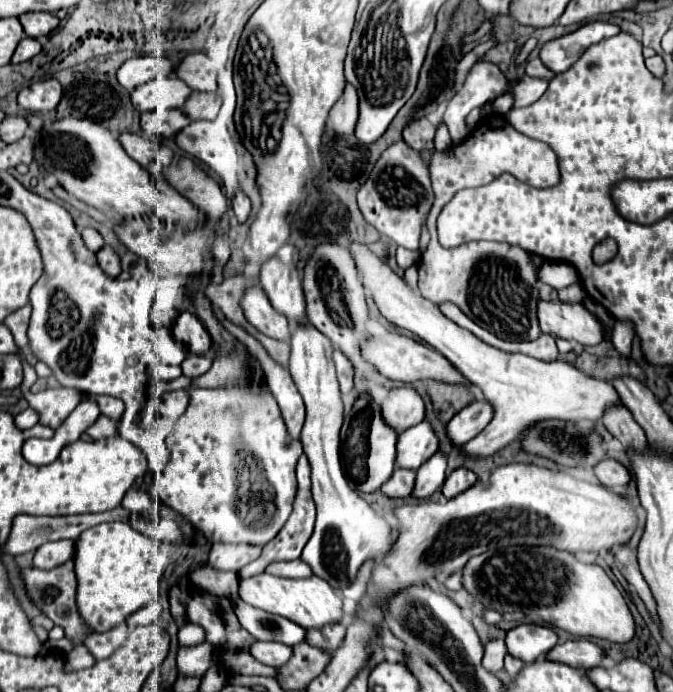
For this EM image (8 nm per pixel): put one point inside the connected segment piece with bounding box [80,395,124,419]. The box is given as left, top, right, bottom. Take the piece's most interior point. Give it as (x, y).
(110, 406)

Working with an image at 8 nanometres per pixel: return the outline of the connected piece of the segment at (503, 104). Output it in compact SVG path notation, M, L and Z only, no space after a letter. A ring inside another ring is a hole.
M500 95L500 97L496 97L494 101L492 101L492 109L496 111L496 113L500 113L500 115L504 115L504 113L508 113L510 109L514 107L514 97L512 95Z

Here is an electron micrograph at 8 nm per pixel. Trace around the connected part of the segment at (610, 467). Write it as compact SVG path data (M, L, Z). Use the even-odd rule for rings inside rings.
M604 459L594 465L594 475L604 487L626 487L630 481L630 471L614 461L614 459Z

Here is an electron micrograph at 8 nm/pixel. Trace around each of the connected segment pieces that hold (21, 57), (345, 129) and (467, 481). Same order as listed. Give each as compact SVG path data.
M24 37L24 39L18 43L18 49L16 49L14 57L12 57L12 63L28 61L28 59L36 57L40 51L42 51L42 45L40 45L36 39L32 39L32 37Z
M346 85L338 103L330 109L330 127L338 135L352 135L358 121L358 95Z
M458 467L454 469L448 477L446 477L446 483L442 487L442 493L446 499L452 499L456 497L458 493L466 491L468 487L472 487L476 483L476 473L472 469L466 469L466 467Z

